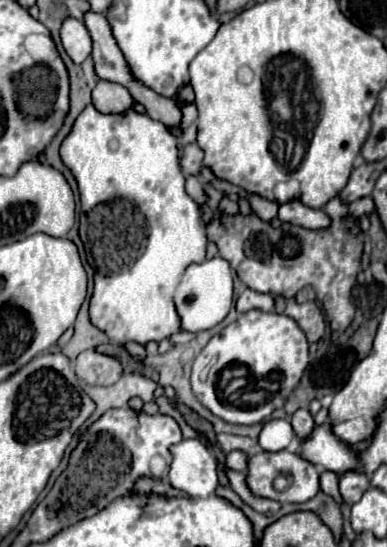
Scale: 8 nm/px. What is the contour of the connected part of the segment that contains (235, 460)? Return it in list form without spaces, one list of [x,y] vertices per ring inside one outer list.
[[[233,451],[227,455],[227,467],[233,471],[247,471],[247,455],[243,451]]]

